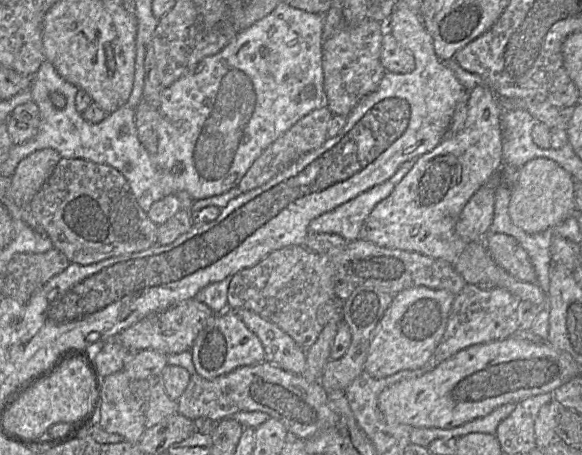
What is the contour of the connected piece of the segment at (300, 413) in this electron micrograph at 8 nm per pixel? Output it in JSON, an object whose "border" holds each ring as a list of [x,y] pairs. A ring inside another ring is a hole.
{"border":[[[263,361],[258,364],[241,366],[214,379],[206,379],[199,374],[191,376],[189,384],[178,399],[179,413],[192,419],[208,418],[220,421],[240,411],[260,411],[281,422],[288,433],[301,439],[308,439],[330,428],[340,427],[340,415],[334,408],[326,390],[319,381],[310,381],[303,374],[292,374],[280,367]]]}

